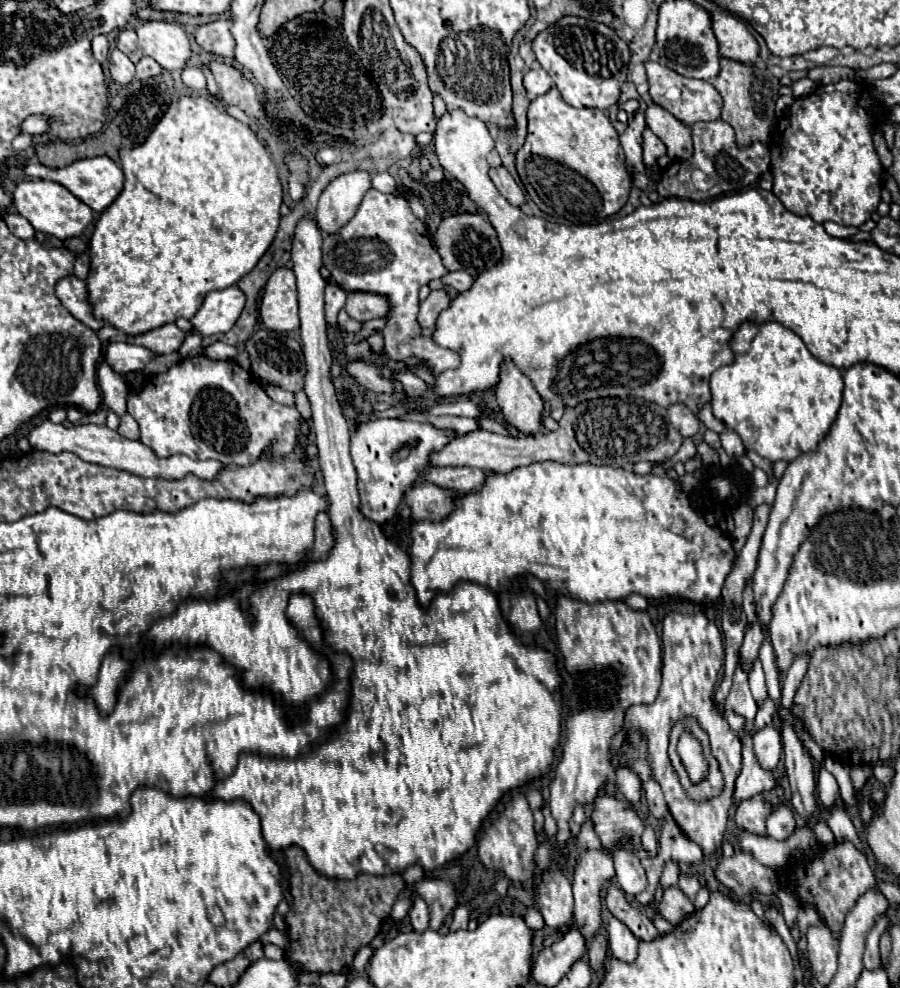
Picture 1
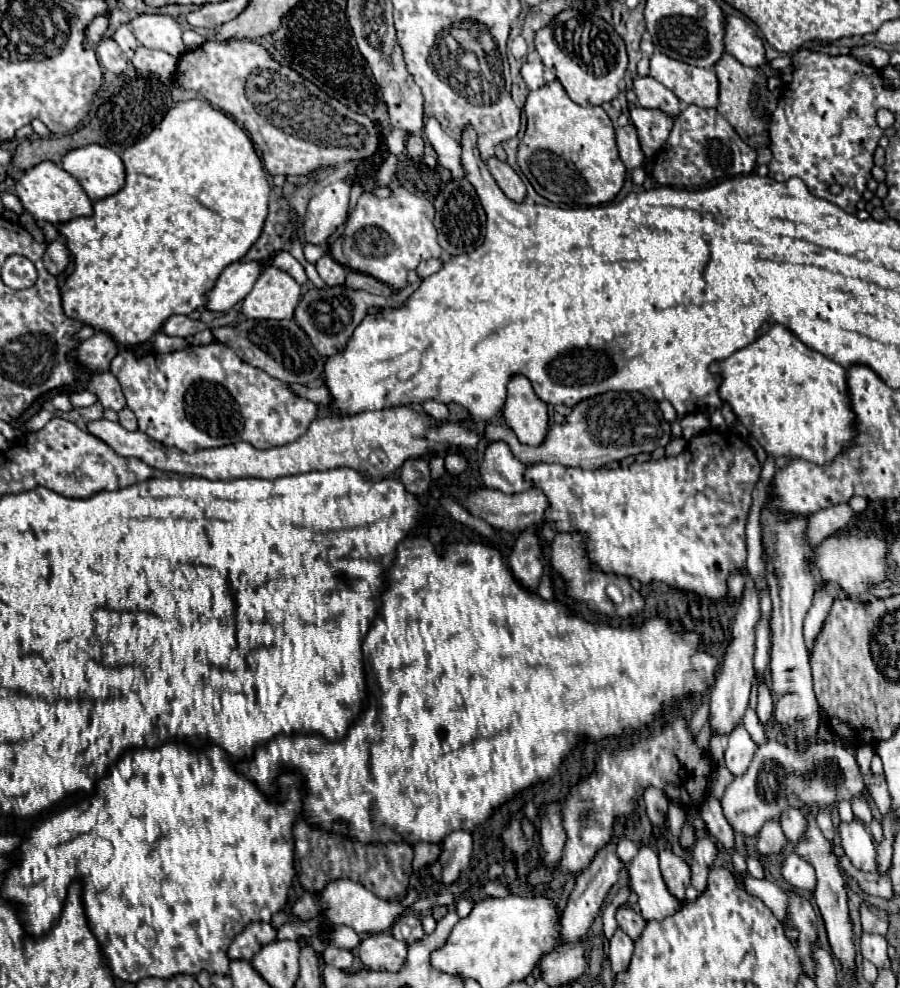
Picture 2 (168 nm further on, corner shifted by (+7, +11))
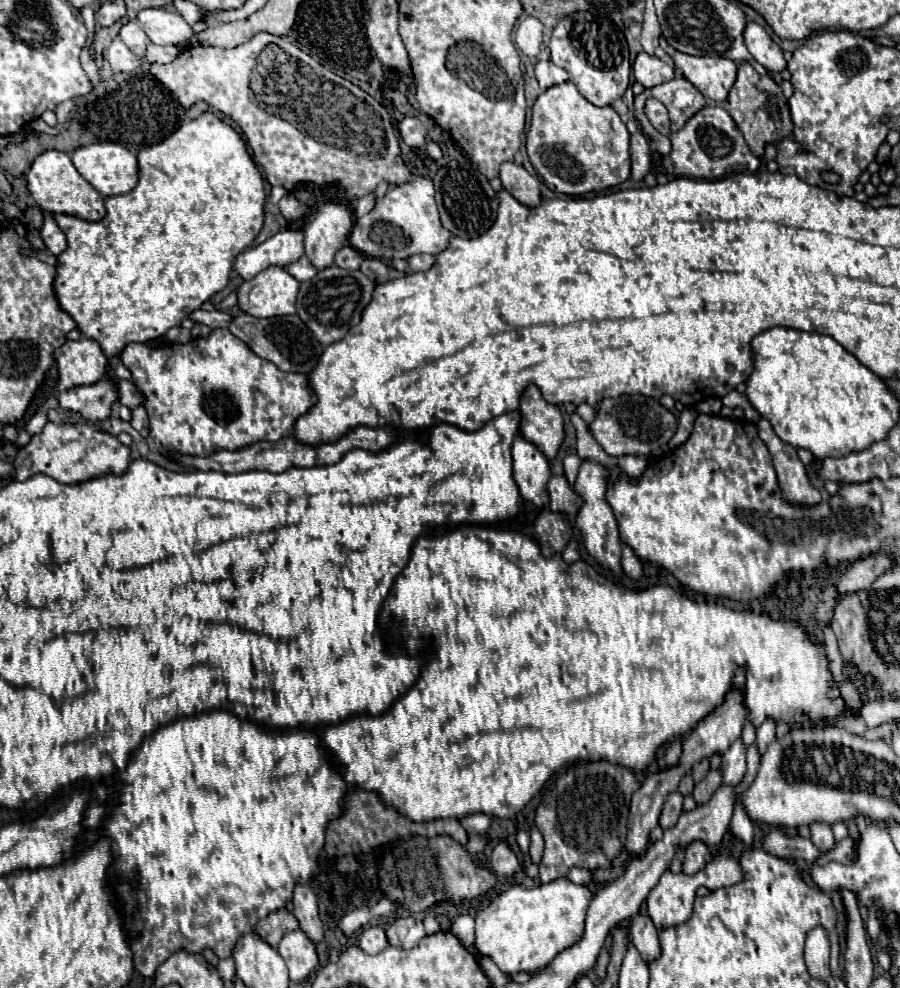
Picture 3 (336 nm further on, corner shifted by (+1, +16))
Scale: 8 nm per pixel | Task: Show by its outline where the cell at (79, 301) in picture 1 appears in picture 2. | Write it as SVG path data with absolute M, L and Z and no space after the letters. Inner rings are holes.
M61 239L57 241L51 241L45 249L45 255L43 255L43 263L47 267L47 271L55 277L59 277L59 273L63 273L63 269L67 267L69 263L69 253L67 253L67 247Z

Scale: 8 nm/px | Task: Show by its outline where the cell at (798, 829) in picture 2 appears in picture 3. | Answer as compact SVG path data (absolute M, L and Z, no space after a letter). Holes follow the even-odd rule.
M813 822L809 824L809 834L811 834L811 842L821 850L821 852L829 852L835 846L831 828L823 822Z

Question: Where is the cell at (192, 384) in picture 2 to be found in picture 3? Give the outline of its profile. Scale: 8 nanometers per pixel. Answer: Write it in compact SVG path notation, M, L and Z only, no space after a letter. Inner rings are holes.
M217 328L207 338L195 338L187 344L167 344L161 348L127 344L119 358L131 372L133 384L145 396L143 406L151 422L147 442L155 452L181 450L191 456L209 456L219 448L243 448L255 440L275 442L283 436L291 436L295 432L295 422L317 404L317 396L305 374L291 374L275 368L275 364L255 356L225 328Z

